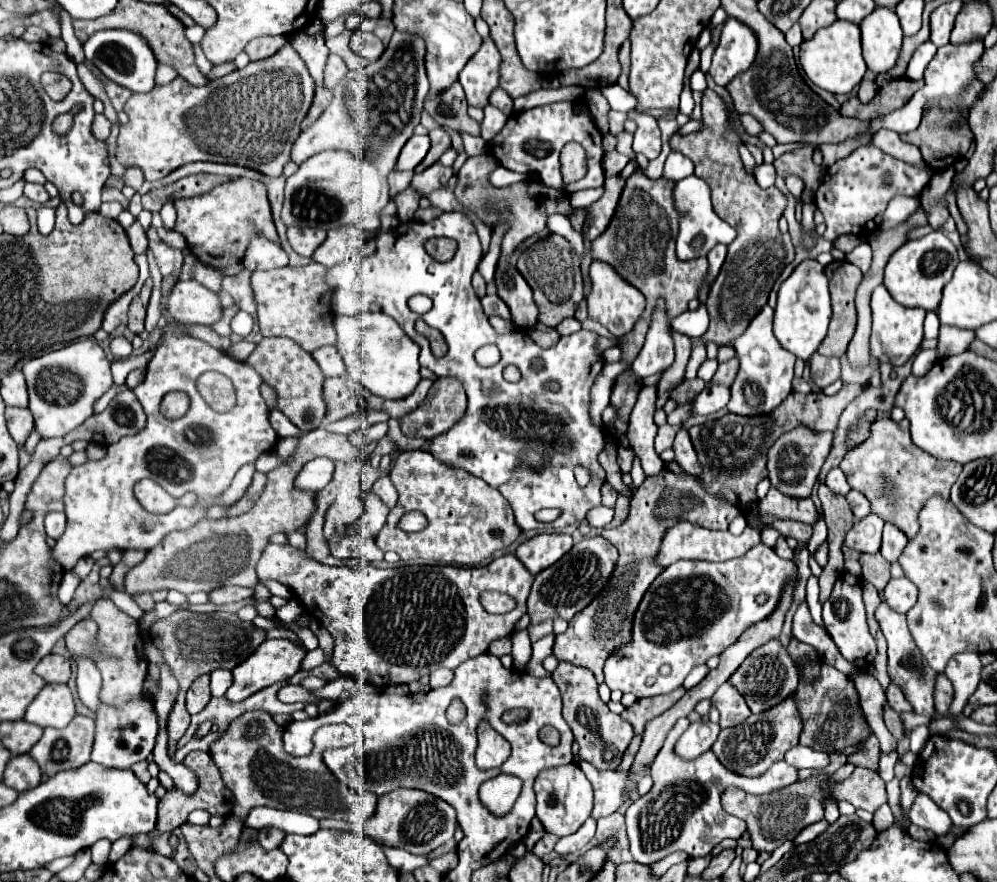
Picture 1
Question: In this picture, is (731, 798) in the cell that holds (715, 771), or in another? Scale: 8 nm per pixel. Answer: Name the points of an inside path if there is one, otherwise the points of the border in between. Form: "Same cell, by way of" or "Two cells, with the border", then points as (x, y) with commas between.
Two cells, with the border (746, 822), (724, 811), (721, 804), (722, 793), (728, 787), (737, 787), (746, 793), (759, 796)

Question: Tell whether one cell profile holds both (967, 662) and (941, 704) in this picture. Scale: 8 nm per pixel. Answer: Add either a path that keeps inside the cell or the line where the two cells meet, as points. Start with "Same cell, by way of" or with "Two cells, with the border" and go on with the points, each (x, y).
Two cells, with the border (944, 674), (946, 675), (946, 677), (948, 677), (948, 679), (950, 679), (953, 685), (953, 701), (950, 705), (948, 716)

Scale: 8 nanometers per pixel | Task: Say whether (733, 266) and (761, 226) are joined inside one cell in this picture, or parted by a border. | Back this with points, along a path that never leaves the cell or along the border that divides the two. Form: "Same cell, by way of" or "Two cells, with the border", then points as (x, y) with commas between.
Same cell, by way of (750, 245)

